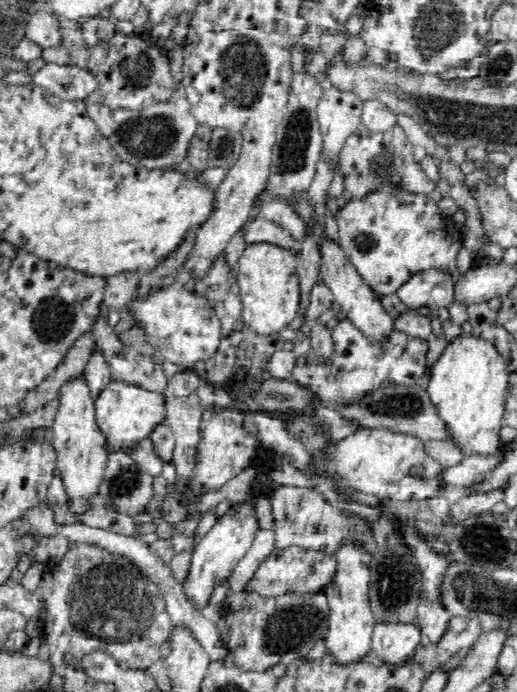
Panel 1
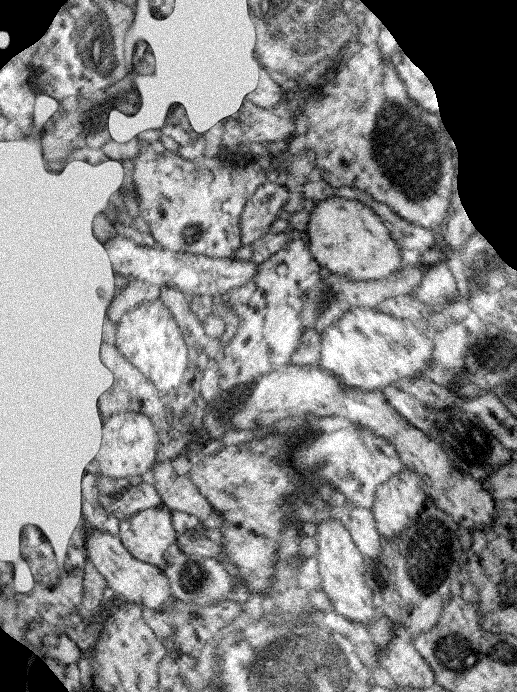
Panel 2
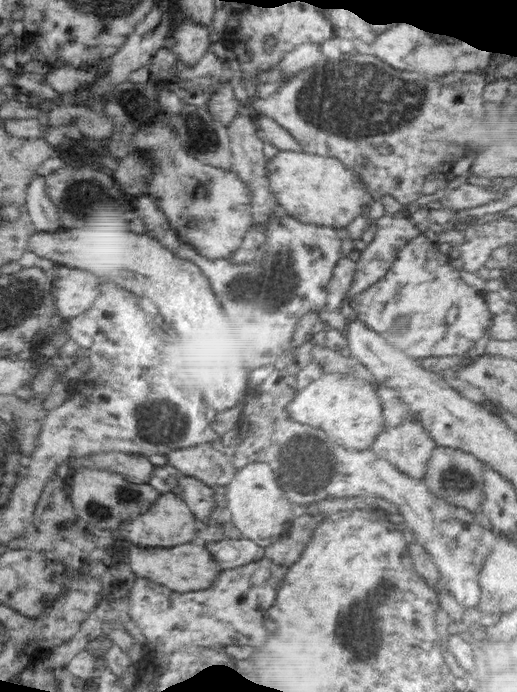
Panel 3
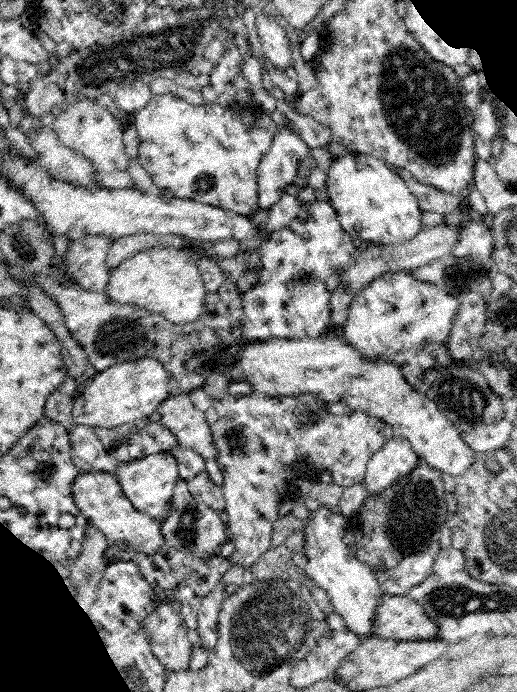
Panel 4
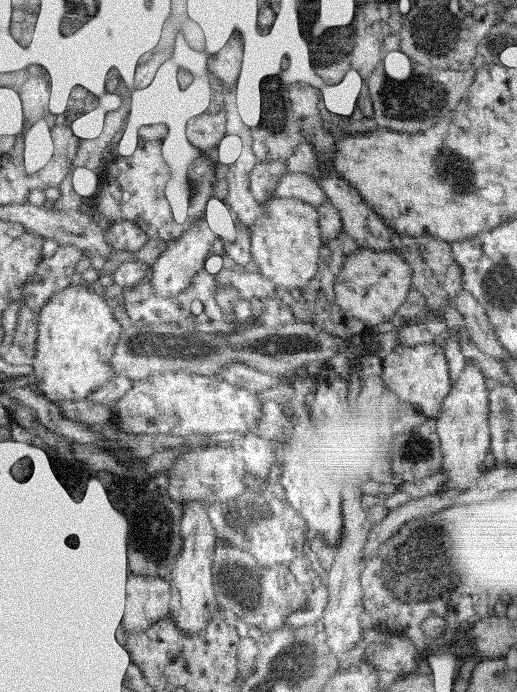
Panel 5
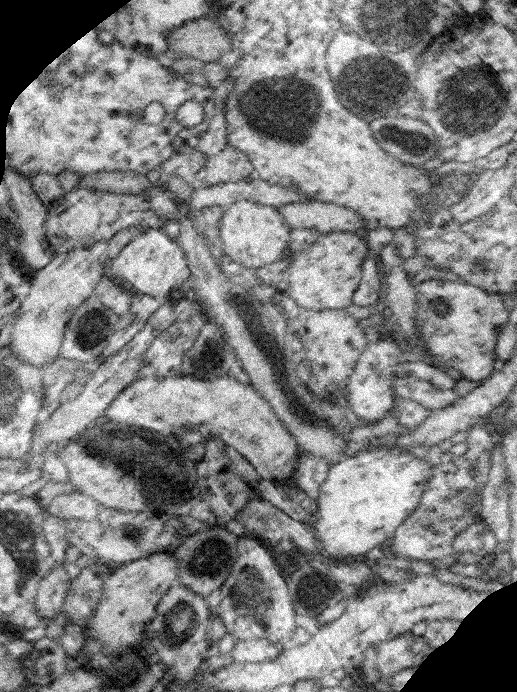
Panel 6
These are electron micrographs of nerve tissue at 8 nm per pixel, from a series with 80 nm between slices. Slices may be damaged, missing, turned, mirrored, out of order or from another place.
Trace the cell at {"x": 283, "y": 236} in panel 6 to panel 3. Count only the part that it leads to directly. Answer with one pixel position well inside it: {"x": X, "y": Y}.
{"x": 261, "y": 511}

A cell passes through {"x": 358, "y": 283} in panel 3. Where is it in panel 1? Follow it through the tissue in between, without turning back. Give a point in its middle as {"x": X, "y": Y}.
{"x": 431, "y": 289}

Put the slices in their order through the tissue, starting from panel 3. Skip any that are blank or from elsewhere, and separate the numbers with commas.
3, 4, 2, 1, 5, 6

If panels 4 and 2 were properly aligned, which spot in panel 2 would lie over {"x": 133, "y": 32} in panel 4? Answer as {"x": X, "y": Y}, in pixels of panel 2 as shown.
{"x": 125, "y": 86}

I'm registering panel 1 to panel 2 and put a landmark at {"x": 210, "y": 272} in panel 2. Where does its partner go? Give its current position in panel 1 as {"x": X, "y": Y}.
{"x": 349, "y": 286}

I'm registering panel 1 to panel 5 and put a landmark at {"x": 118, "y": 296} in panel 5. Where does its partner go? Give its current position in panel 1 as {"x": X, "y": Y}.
{"x": 429, "y": 354}

